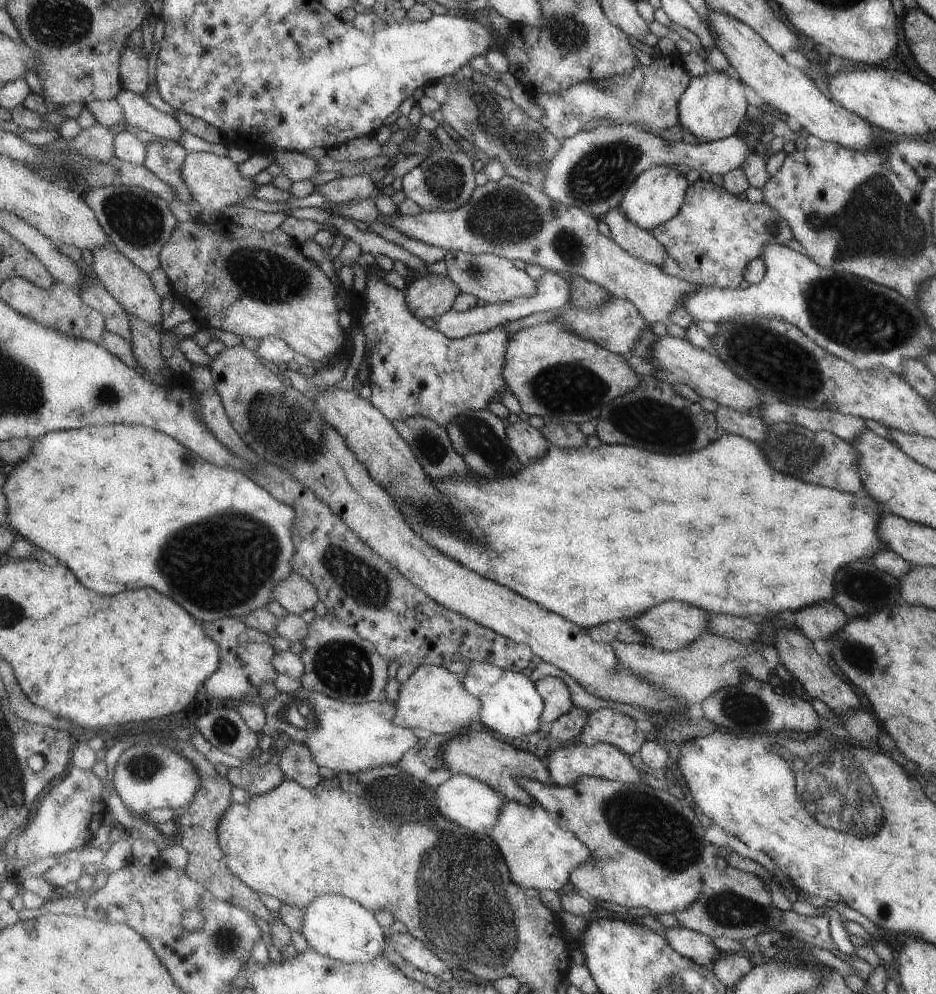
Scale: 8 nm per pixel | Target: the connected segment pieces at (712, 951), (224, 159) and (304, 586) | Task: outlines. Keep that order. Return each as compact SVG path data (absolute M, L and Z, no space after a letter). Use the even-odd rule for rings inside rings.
M675 926L666 928L665 936L669 946L684 958L711 969L720 951L708 935L700 934L687 928Z
M191 152L187 156L183 166L183 177L193 198L200 206L201 211L197 219L209 225L218 221L226 207L249 196L255 196L255 190L259 188L259 185L253 182L253 178L241 174L240 164L235 164L227 156L216 156L207 152Z
M293 572L273 592L273 598L290 614L301 615L318 604L318 589L307 577Z

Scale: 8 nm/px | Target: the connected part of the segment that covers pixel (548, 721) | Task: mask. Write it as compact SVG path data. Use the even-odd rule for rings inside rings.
M559 677L541 678L536 682L536 688L544 702L544 711L541 714L541 725L544 728L551 726L557 718L573 708L568 688Z

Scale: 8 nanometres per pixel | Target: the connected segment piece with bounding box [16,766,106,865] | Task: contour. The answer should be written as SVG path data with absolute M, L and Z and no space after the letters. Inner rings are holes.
M73 766L66 778L50 790L42 801L33 822L21 831L16 841L16 857L23 864L34 864L50 857L57 857L65 852L85 846L93 838L91 824L95 820L95 808L106 808L103 802L103 782L93 770L83 770Z

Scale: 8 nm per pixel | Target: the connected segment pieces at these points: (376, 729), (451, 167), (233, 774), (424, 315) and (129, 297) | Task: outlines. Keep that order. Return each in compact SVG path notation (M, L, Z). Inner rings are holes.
M301 687L293 694L280 692L267 703L265 710L268 719L268 730L273 734L282 731L286 734L287 739L295 743L301 742L311 748L315 762L319 766L327 767L337 773L354 774L384 765L398 765L409 754L409 750L413 750L421 740L415 737L413 729L393 723L398 710L395 702L347 703Z
M439 149L429 155L421 164L413 168L402 179L402 188L405 197L419 204L425 211L453 212L467 205L475 190L475 166L473 160L463 152L451 152L448 149Z
M276 759L266 765L259 766L248 762L243 768L231 768L228 770L226 778L235 787L247 791L251 797L267 794L286 780Z
M448 275L419 276L405 290L406 306L417 319L437 320L453 309L461 292Z
M109 242L107 246L101 246L101 248L95 248L94 264L91 266L91 270L95 272L96 276L101 280L102 284L107 288L109 294L117 301L121 302L121 305L128 311L129 315L135 316L135 318L141 318L145 320L147 324L151 326L157 326L161 324L163 317L163 310L161 310L161 300L149 274L133 264L125 254L122 254L113 242Z

